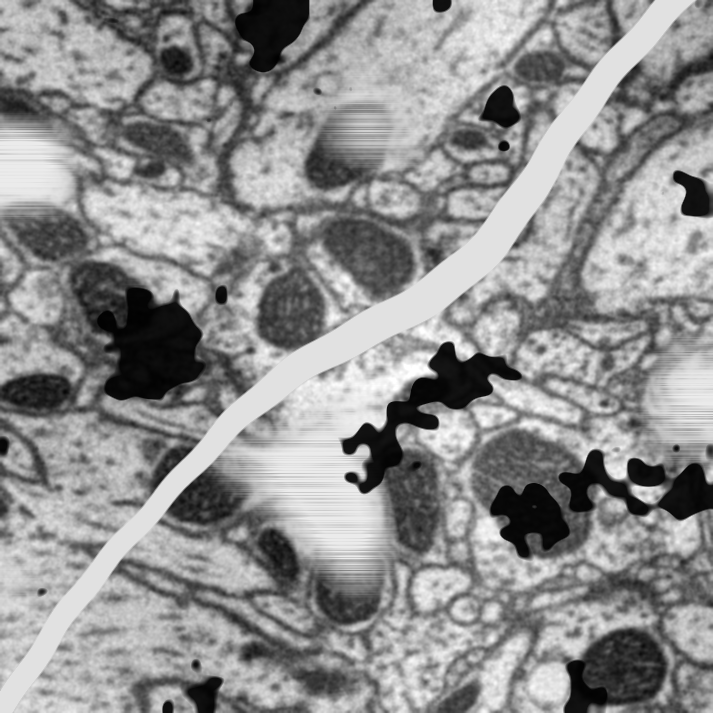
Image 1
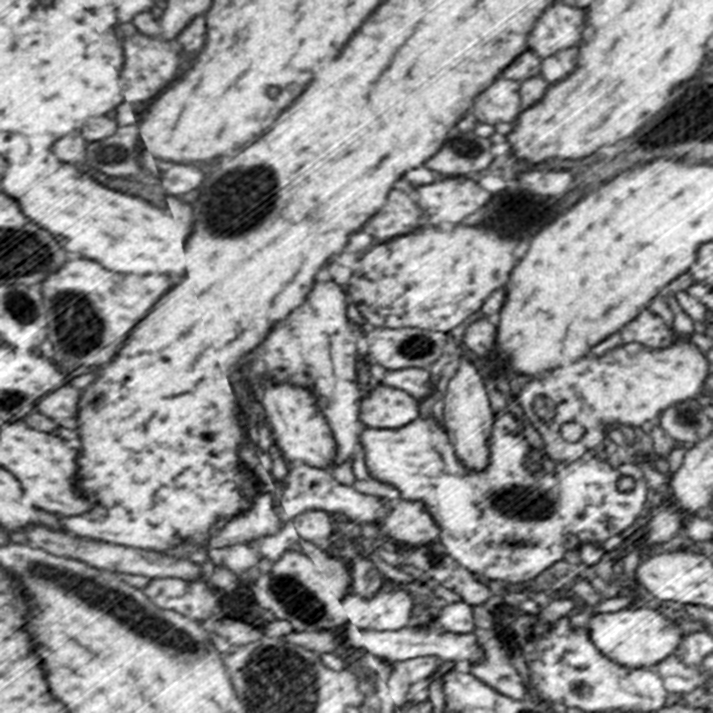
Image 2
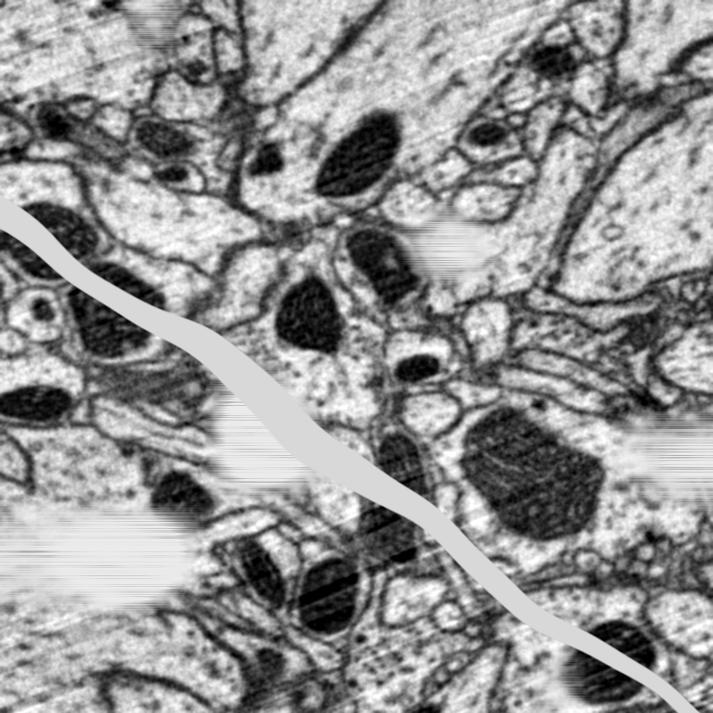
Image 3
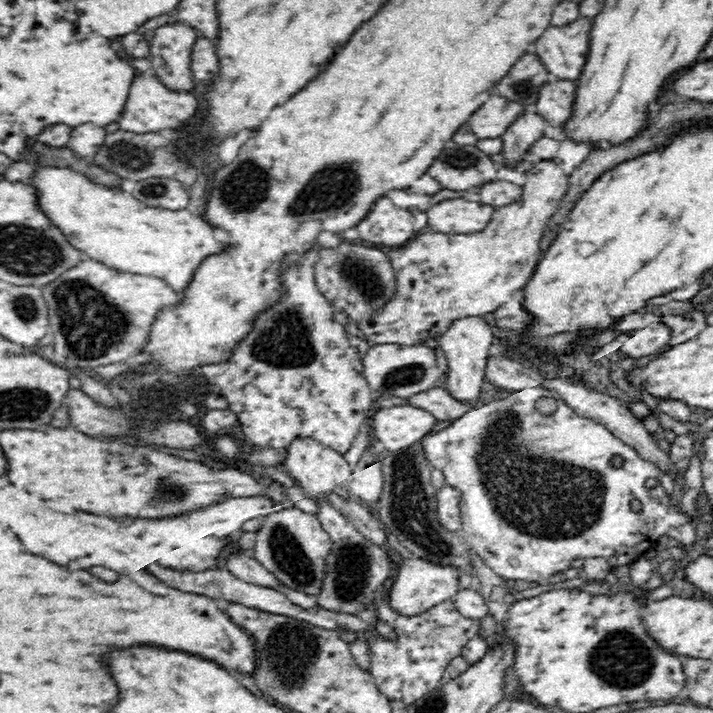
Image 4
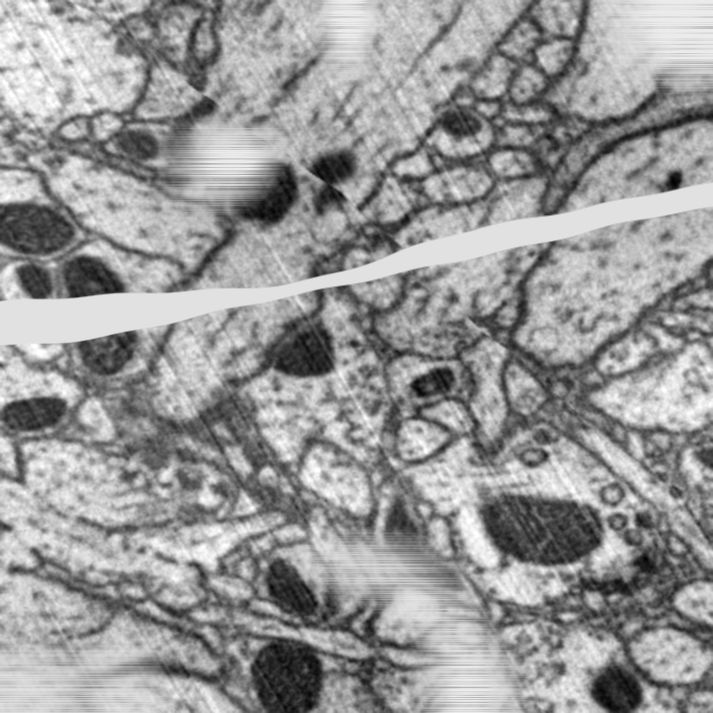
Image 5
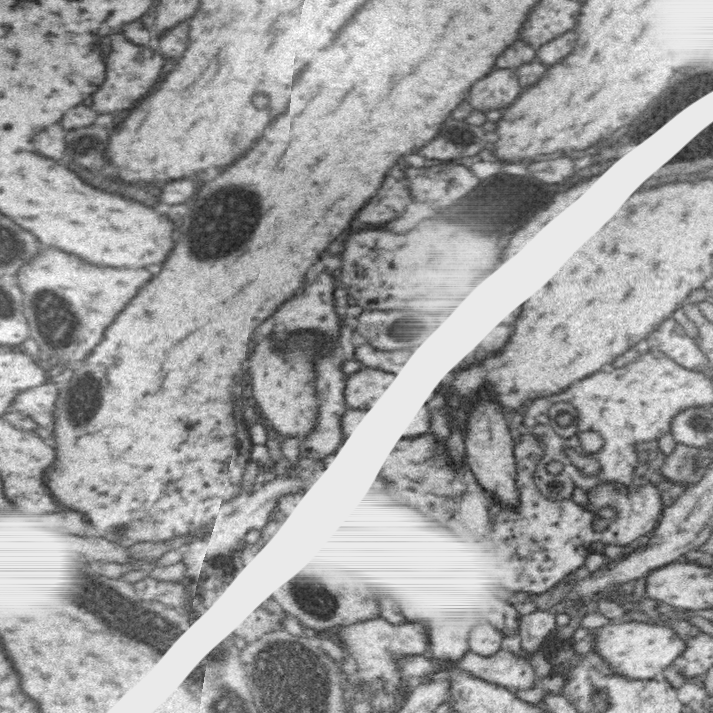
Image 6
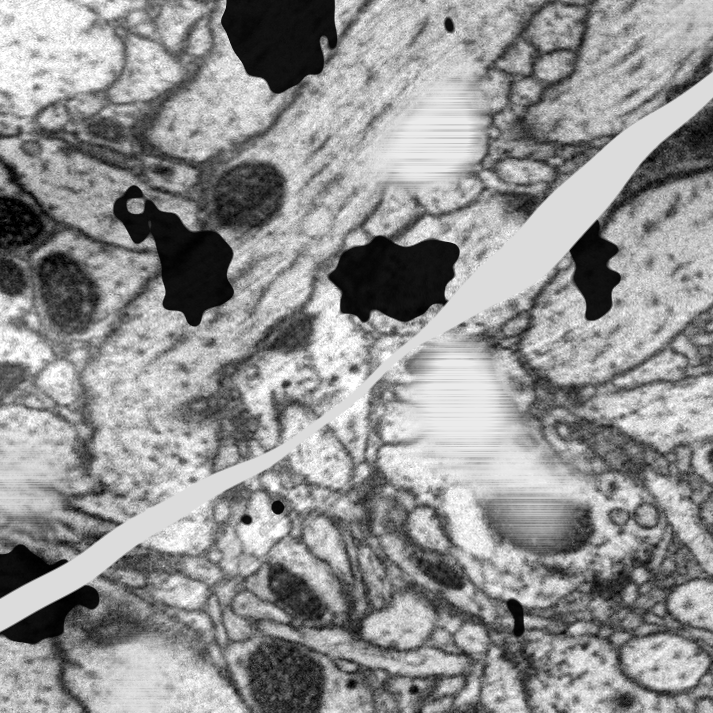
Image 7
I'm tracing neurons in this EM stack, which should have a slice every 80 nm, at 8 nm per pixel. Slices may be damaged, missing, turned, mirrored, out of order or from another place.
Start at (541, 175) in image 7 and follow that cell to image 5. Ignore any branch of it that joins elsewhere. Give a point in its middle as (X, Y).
(506, 162)

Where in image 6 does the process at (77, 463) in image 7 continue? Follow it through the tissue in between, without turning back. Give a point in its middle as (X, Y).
(23, 459)

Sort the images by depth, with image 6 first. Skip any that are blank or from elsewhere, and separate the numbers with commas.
6, 2, 7, 5, 4, 3, 1

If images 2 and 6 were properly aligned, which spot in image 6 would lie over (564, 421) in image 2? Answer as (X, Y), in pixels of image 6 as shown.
(584, 432)

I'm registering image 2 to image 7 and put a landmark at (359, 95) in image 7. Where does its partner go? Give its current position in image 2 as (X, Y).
(365, 99)

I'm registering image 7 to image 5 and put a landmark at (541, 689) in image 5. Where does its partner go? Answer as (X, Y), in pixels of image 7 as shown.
(544, 692)

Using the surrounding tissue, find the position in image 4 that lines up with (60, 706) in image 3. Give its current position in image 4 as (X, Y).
(81, 690)

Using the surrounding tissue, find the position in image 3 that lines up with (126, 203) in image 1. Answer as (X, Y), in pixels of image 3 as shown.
(147, 208)

